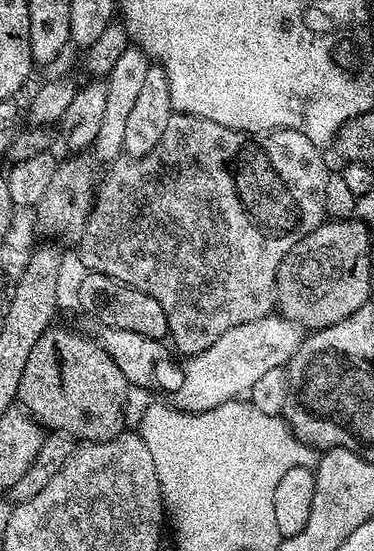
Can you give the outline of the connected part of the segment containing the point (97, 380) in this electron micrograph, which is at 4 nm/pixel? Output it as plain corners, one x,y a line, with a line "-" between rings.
56,324
38,336
30,356
26,356
16,396
19,405
45,431
70,434
73,439
89,443
105,442
125,433
124,405
128,402
128,390
130,384
122,376
122,368
110,360
95,337
87,338

